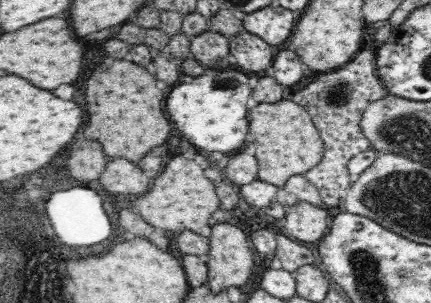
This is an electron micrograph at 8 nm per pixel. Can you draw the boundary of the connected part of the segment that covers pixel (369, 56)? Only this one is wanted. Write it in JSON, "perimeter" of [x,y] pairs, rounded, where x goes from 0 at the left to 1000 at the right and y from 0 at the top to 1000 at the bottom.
{"perimeter":[[[845,155],[798,218],[780,231],[738,238],[724,271],[666,320],[703,350],[742,439],[752,479],[747,515],[708,584],[738,624],[754,680],[784,680],[814,617],[805,541],[817,518],[858,495],[858,465],[835,432],[835,389],[845,360],[903,310],[872,238],[868,158]]]}

